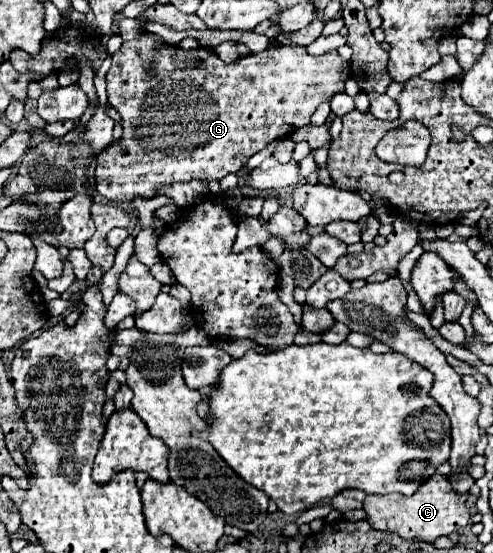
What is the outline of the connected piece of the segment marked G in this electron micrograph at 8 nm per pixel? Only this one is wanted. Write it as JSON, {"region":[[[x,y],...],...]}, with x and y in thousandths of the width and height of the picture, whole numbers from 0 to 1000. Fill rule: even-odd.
{"region":[[[292,61],[284,72],[272,76],[252,76],[252,83],[227,101],[227,123],[215,137],[219,148],[219,188],[227,195],[235,195],[235,203],[247,210],[247,253],[239,260],[227,260],[219,268],[211,268],[197,286],[195,300],[195,344],[207,354],[215,354],[219,362],[231,365],[268,365],[272,358],[316,358],[325,347],[325,336],[345,336],[353,329],[385,329],[385,325],[450,325],[462,315],[479,315],[491,307],[491,300],[503,293],[507,282],[515,282],[519,275],[535,271],[548,257],[588,246],[596,235],[629,224],[633,206],[641,203],[641,195],[649,192],[649,184],[669,181],[677,170],[698,166],[698,148],[710,141],[710,127],[706,127],[706,112],[698,105],[686,101],[682,90],[653,98],[653,101],[629,101],[621,94],[617,83],[548,83],[527,98],[507,98],[507,101],[491,101],[471,116],[454,116],[434,90],[426,87],[394,87],[394,90],[369,90],[361,83],[341,83],[333,80],[320,65],[312,61]],[[304,112],[320,112],[316,130],[296,130],[296,123],[304,119]],[[247,268],[260,271],[260,278],[247,282]]]}

